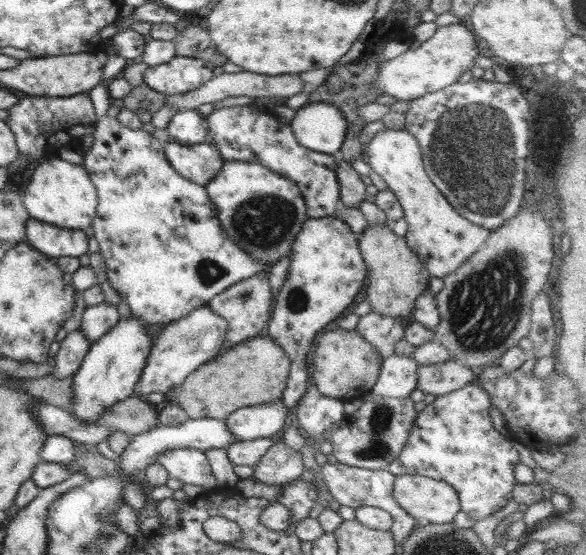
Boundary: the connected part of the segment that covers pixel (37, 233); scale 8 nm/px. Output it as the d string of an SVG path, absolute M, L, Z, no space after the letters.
M30 217L25 223L26 242L50 258L72 256L87 252L88 237L82 230L64 229Z

